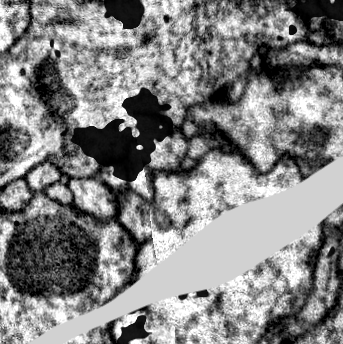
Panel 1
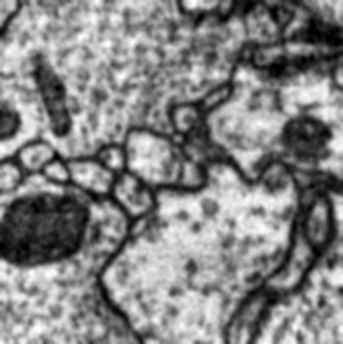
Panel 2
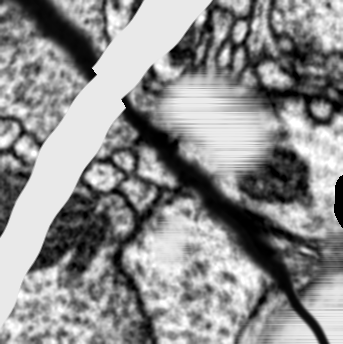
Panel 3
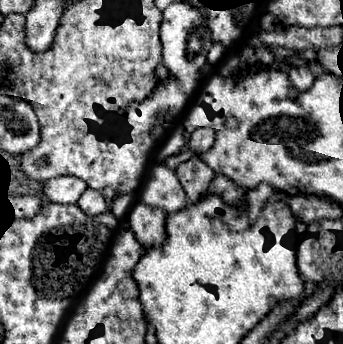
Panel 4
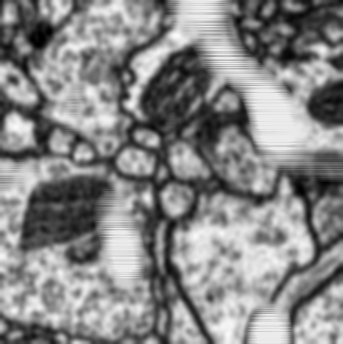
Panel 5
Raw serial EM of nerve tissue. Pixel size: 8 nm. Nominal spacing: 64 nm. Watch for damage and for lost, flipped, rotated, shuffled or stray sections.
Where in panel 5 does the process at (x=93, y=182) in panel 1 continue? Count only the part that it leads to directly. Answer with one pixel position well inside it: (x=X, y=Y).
(x=133, y=161)

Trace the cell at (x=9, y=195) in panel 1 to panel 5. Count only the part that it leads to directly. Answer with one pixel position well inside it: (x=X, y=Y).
(x=5, y=164)

